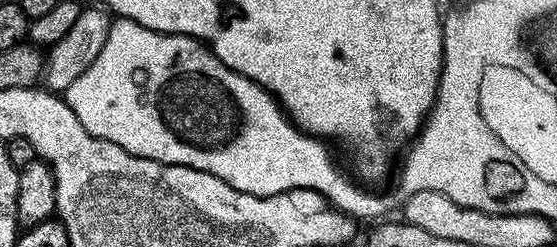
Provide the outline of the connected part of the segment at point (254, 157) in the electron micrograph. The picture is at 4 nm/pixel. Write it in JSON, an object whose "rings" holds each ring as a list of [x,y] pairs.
{"rings":[[[120,18],[113,21],[110,28],[110,36],[106,36],[106,44],[102,44],[102,52],[98,52],[98,60],[94,60],[94,64],[90,64],[90,68],[86,68],[86,72],[82,72],[82,76],[78,76],[78,80],[74,80],[74,84],[70,84],[70,88],[66,91],[66,101],[74,112],[74,116],[78,116],[82,128],[86,128],[86,132],[90,132],[95,138],[110,140],[110,144],[118,144],[122,148],[126,148],[126,152],[130,152],[139,158],[153,158],[171,166],[189,166],[195,170],[210,172],[214,176],[218,176],[226,184],[233,186],[235,190],[241,190],[247,194],[262,196],[263,198],[281,194],[287,190],[313,190],[321,194],[335,209],[341,210],[343,214],[347,214],[356,220],[376,217],[376,219],[379,219],[381,216],[384,216],[379,216],[379,214],[384,214],[388,210],[386,199],[379,198],[378,195],[371,194],[368,190],[359,190],[336,167],[336,162],[332,159],[331,152],[323,146],[325,143],[319,137],[304,133],[284,113],[280,103],[268,91],[262,89],[254,80],[250,80],[246,76],[226,68],[226,64],[222,64],[222,60],[214,57],[211,50],[204,43],[197,42],[194,38],[189,38],[187,34],[163,34],[157,30],[146,28],[137,22],[131,22],[128,18]]]}

